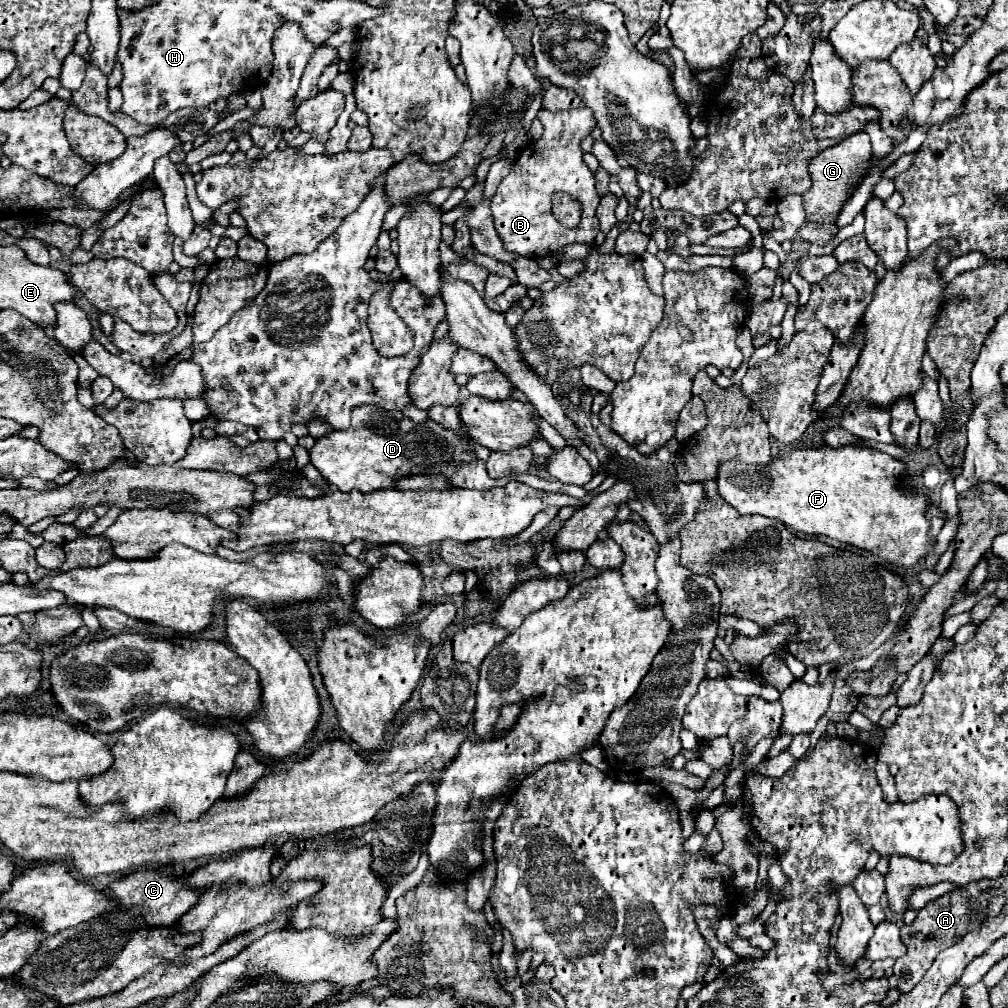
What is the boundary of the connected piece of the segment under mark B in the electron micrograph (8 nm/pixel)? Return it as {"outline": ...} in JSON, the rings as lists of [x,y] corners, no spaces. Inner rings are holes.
{"outline":[[[582,106],[576,110],[548,112],[542,108],[538,112],[538,120],[544,124],[542,138],[538,142],[532,142],[528,148],[520,150],[510,174],[500,182],[490,206],[494,228],[504,244],[504,250],[528,258],[548,256],[572,242],[590,246],[600,230],[596,218],[600,196],[594,188],[594,172],[584,164],[580,150],[580,142],[596,126],[592,110]],[[556,192],[566,192],[580,200],[582,222],[578,228],[568,230],[552,216],[550,206],[552,206],[552,196]]]}

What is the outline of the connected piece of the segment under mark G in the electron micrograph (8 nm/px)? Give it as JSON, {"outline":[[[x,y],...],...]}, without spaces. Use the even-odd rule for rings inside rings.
{"outline":[[[862,130],[852,134],[850,138],[842,140],[840,144],[822,150],[816,158],[812,158],[812,162],[808,166],[808,172],[812,174],[812,186],[810,186],[810,190],[806,190],[802,194],[804,212],[806,212],[804,224],[798,230],[798,236],[802,240],[808,240],[812,244],[826,244],[828,240],[834,238],[834,234],[838,230],[836,228],[836,218],[838,218],[838,212],[842,210],[844,202],[850,196],[848,194],[850,184],[858,182],[860,176],[864,176],[870,158],[872,158],[870,140],[868,140],[868,134],[862,132]]]}

